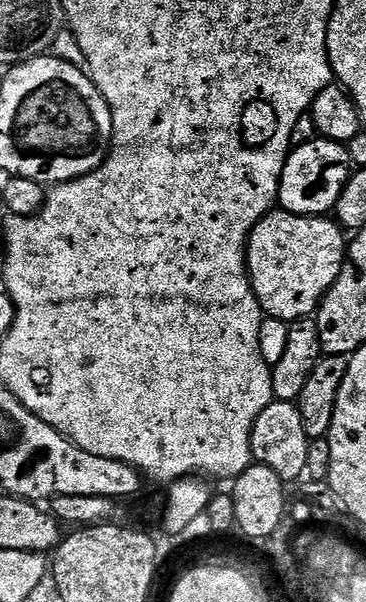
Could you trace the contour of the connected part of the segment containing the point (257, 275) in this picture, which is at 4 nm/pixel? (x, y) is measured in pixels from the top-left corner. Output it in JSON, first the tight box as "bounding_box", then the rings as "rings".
{"bounding_box":[247,211,347,323],"rings":[[[270,211],[257,222],[247,242],[247,272],[253,286],[253,294],[262,310],[270,318],[286,323],[301,320],[316,314],[325,292],[341,274],[341,267],[347,260],[347,237],[336,220],[325,215],[302,217],[299,213]]]}

